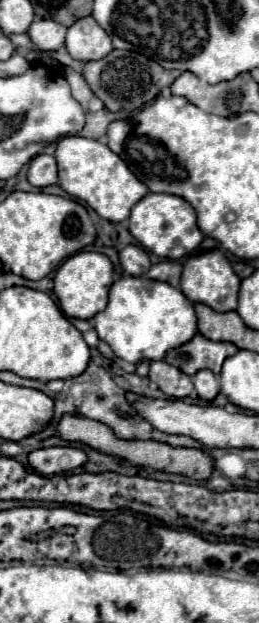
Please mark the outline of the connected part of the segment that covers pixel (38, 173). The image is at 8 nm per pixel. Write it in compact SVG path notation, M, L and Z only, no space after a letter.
M39 154L29 164L29 182L37 188L57 184L57 162L49 154Z

